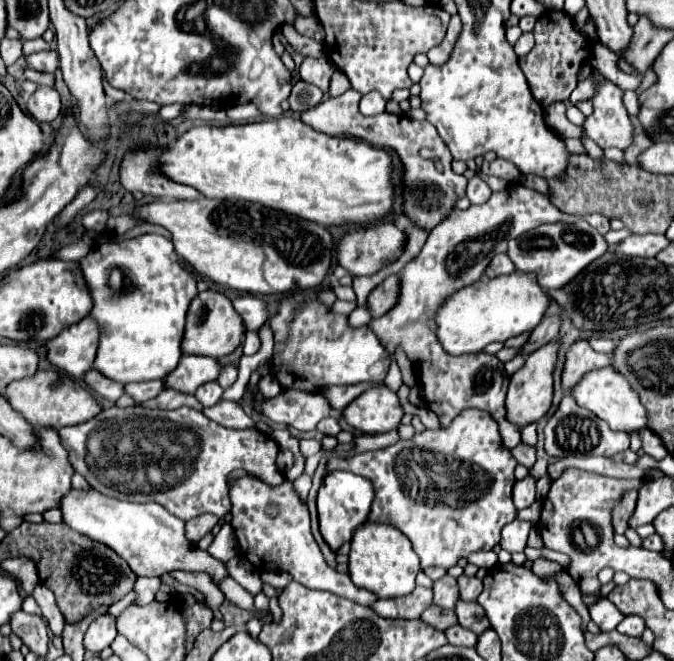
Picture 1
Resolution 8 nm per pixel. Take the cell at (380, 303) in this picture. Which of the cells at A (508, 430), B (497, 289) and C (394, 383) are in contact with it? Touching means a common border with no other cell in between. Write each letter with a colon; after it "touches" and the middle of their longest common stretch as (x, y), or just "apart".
A: touches (396, 301)
B: apart
C: apart

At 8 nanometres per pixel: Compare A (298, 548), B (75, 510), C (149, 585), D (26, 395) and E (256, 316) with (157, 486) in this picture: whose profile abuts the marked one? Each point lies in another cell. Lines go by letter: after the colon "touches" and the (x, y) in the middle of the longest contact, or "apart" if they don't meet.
A: touches (265, 482)
B: touches (139, 502)
C: apart
D: touches (81, 422)
E: apart

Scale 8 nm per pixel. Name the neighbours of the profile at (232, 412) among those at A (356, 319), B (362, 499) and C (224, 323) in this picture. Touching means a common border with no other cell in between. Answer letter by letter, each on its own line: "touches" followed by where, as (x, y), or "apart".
A: apart
B: apart
C: apart

